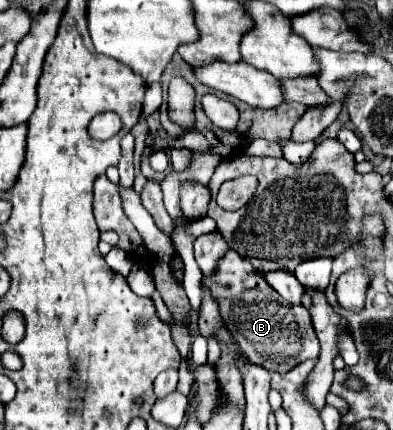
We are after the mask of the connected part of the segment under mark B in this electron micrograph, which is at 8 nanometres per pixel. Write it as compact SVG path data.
M227 251L217 263L213 275L203 275L201 285L209 289L211 297L217 301L225 329L253 365L265 367L267 371L287 373L299 363L319 357L319 343L317 335L313 335L309 311L303 305L285 303L285 299L265 283L251 263L235 251Z

